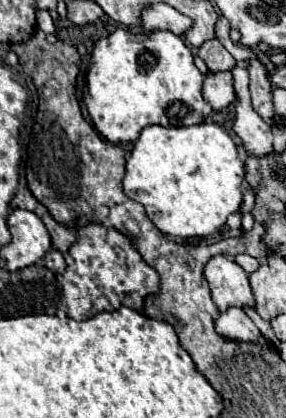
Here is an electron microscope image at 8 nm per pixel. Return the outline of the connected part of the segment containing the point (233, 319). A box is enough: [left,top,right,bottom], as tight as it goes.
[216,307,260,341]

